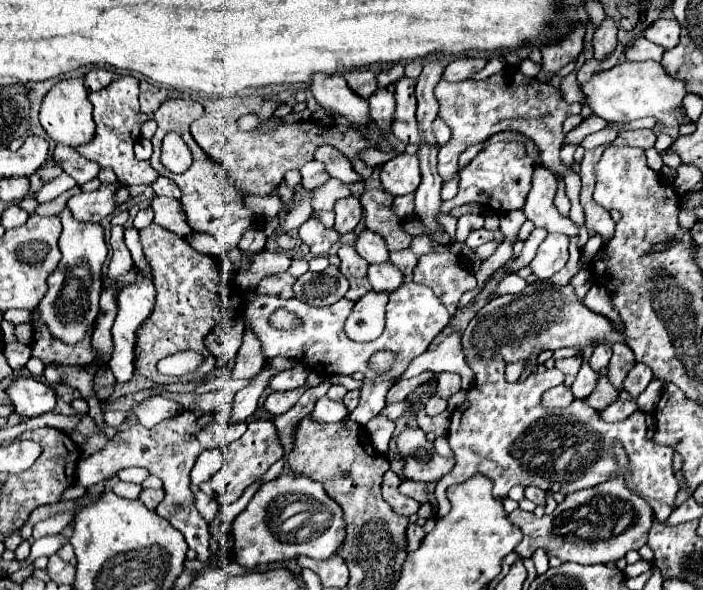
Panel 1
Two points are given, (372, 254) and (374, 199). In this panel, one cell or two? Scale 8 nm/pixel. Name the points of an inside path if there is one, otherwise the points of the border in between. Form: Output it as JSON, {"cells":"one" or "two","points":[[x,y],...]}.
{"cells":"two","points":[[367,229],[374,231],[375,233],[378,233],[385,240],[386,246],[388,247],[388,250],[390,252]]}

